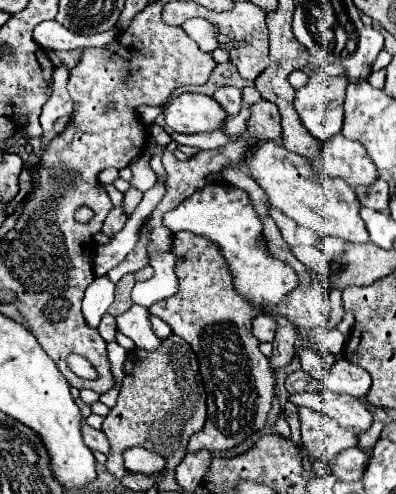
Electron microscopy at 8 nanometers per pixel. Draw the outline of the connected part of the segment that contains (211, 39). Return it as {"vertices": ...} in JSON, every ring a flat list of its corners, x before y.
{"vertices":[[192,18,192,20,186,20,182,24,182,28,186,30,186,34,198,42,198,46,206,52,212,52,218,48,218,34,216,34,216,28,214,24,210,24,208,20,202,20,202,18]]}

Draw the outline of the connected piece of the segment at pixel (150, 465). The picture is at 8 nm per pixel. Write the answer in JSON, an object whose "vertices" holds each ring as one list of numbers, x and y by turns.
{"vertices":[[140,446,126,448,122,452,122,458,124,458,126,470,130,470,130,472,152,474,152,472,158,472,166,466,166,460,162,456,158,456,156,452,146,450,146,448,140,448]]}

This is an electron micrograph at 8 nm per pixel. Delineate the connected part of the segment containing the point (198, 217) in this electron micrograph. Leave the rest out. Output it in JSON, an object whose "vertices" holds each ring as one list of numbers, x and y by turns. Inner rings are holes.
{"vertices":[[208,184,204,190,198,190,196,194,186,198,180,206,166,212,164,226,168,226,172,232,190,230,218,244,234,276,236,290,254,304,274,306,294,286,298,286,296,272,268,252,262,236,262,222,258,220,248,194,240,188,226,188,224,184]]}

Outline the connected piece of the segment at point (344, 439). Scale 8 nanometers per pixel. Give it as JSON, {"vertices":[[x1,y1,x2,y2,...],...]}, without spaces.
{"vertices":[[298,406,298,418,302,428,302,442,312,458,332,458,344,448,356,446,356,434,340,428,334,420]]}

